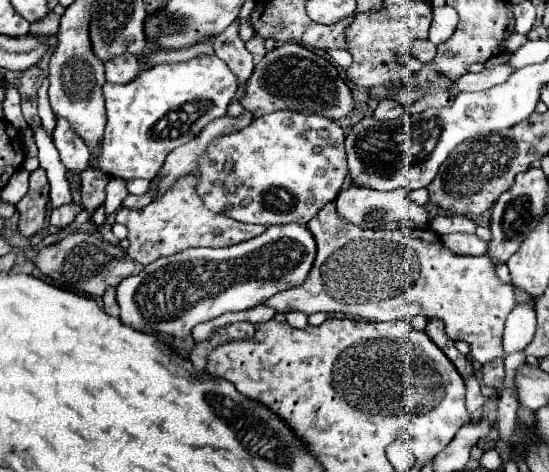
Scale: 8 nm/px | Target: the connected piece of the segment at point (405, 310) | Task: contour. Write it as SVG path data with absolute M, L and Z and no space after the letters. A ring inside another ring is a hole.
M334 201L322 207L322 211L306 225L318 245L318 255L308 279L294 289L282 291L266 301L266 305L276 311L302 311L310 313L346 313L360 315L370 321L392 321L392 319L412 319L416 315L424 315L428 319L438 317L446 327L446 335L452 341L466 341L472 347L472 359L480 365L504 357L502 351L502 329L508 313L514 309L514 289L498 281L494 273L494 263L488 255L470 257L470 255L454 255L440 241L440 235L432 229L410 229L398 227L392 231L380 229L370 231L364 227L354 227L340 219Z

